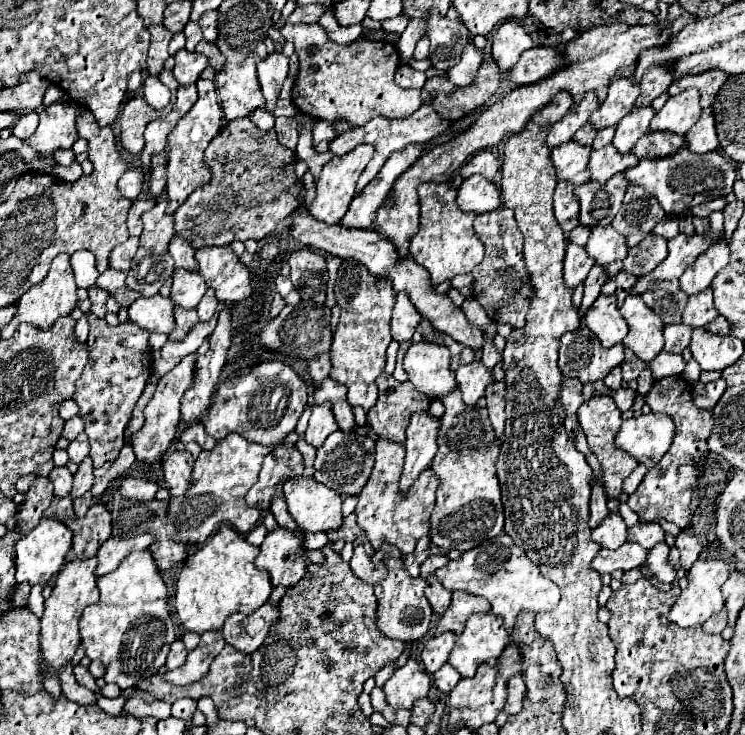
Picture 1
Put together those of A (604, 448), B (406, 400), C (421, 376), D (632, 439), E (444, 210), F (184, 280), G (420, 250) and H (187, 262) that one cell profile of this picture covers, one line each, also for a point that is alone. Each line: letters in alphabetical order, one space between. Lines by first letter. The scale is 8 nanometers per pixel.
A
B
C
D
E G
F
H

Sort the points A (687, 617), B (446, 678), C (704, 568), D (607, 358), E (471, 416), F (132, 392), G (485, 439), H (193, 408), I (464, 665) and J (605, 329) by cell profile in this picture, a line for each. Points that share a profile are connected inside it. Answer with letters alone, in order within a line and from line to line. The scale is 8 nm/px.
A C
B
D
E G
F
H
I
J

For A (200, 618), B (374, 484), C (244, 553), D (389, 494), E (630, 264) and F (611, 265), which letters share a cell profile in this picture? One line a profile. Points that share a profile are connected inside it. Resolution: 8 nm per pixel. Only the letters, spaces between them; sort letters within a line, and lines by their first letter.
A C
B D
E
F

